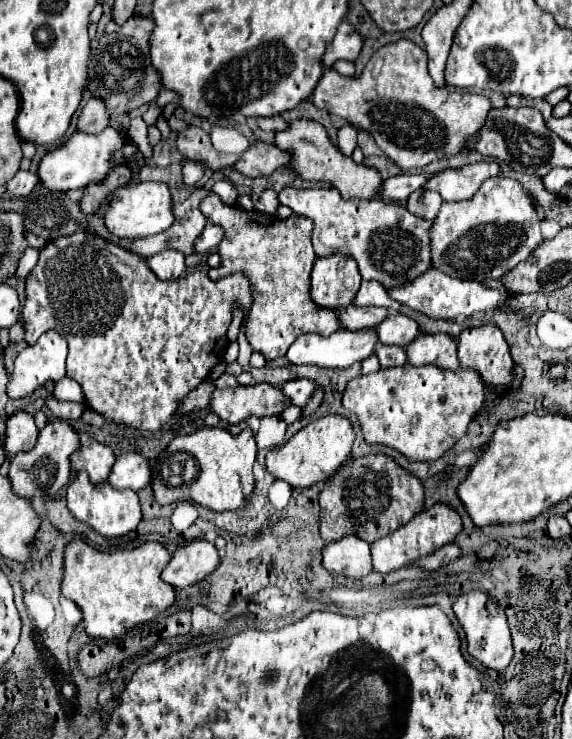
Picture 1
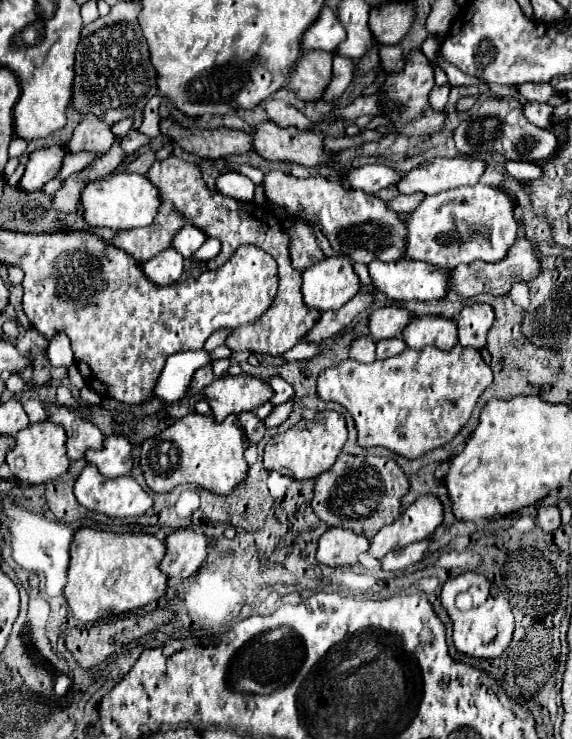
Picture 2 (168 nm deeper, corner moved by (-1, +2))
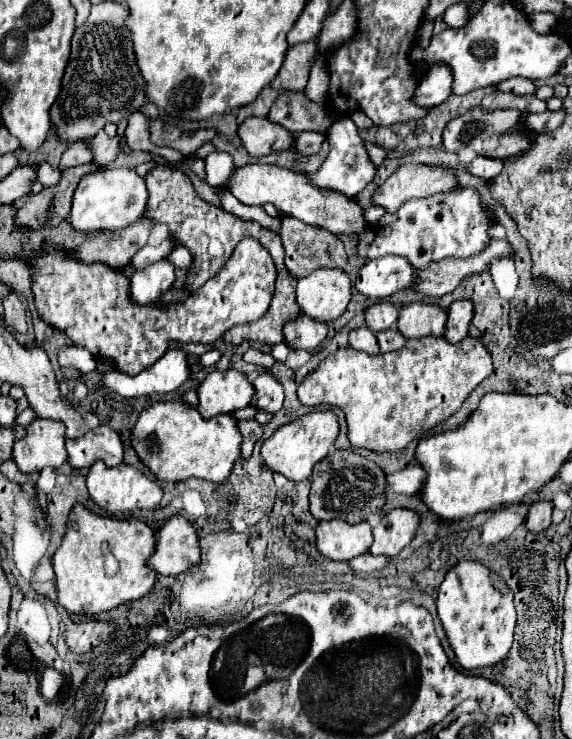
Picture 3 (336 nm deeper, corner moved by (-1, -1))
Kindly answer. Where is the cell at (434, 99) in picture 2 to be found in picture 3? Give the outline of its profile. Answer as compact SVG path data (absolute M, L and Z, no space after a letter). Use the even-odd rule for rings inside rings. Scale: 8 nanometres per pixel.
M300 132L294 136L294 152L302 154L302 156L310 156L316 154L322 146L322 142L326 140L324 134L316 134L316 132Z

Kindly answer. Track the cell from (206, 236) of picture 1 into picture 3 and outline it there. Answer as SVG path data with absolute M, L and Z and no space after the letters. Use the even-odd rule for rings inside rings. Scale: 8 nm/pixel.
M166 238L166 240L160 242L158 246L146 244L144 248L140 248L140 252L136 252L136 256L132 256L130 268L140 270L140 268L146 268L148 264L154 264L154 262L158 262L158 260L164 260L164 258L172 252L174 246L176 246L176 244L174 244L172 238Z

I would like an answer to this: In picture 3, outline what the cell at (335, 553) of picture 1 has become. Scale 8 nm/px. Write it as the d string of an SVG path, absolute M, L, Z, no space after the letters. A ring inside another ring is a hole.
M324 520L316 526L316 546L330 560L350 560L354 556L368 552L370 544L372 544L372 528L366 520L360 524L348 524L344 520L328 520L328 522Z

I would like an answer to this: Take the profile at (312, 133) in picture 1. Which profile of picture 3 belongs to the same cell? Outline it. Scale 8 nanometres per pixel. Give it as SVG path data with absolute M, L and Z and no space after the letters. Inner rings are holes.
M246 118L238 128L238 138L250 156L266 156L292 148L292 134L268 118Z

